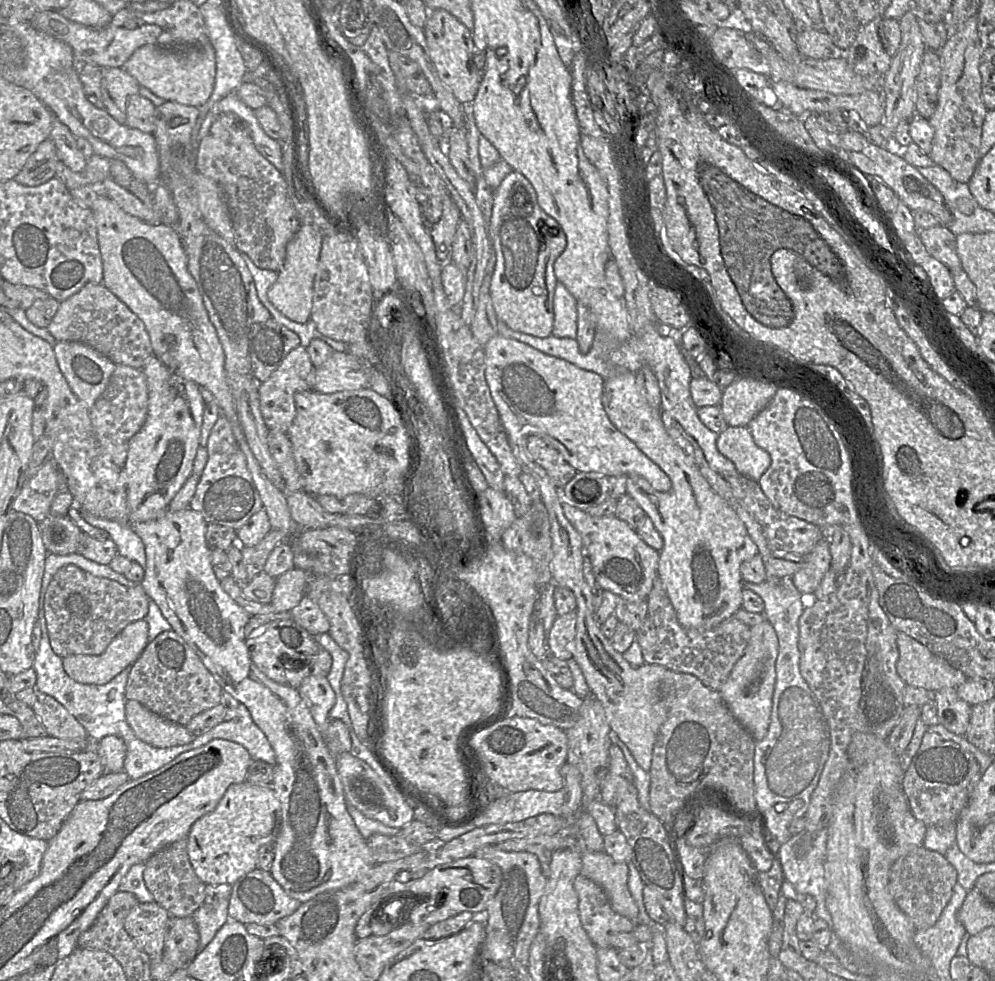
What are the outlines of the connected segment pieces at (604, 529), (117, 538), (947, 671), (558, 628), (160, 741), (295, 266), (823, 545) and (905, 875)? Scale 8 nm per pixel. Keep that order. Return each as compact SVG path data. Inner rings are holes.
M566 503L562 508L565 517L581 536L597 585L629 602L645 600L657 575L660 552L648 546L634 529L613 514L593 517Z
M84 513L85 521L106 531L115 542L118 554L145 566L145 546L141 538L127 525Z
M898 632L897 647L896 670L906 685L937 692L957 688L967 679L963 672L904 633Z
M576 611L567 614L557 615L547 638L547 647L557 658L568 660L573 658L572 642L576 633Z
M127 700L125 716L137 738L154 747L185 745L195 738L184 725L159 716L136 700Z
M301 224L294 237L286 246L286 255L278 278L267 291L268 301L286 318L296 323L310 319L314 281L322 246L322 235L313 226Z
M823 537L806 556L803 566L791 578L802 594L813 593L831 568L828 540Z
M921 846L893 863L887 888L896 905L913 922L916 930L923 931L938 921L956 883L957 871L945 857Z

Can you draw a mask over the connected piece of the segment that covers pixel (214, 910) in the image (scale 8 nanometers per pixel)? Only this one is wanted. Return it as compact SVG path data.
M229 898L203 903L191 916L199 933L201 949L212 941L217 931L229 920L228 906Z

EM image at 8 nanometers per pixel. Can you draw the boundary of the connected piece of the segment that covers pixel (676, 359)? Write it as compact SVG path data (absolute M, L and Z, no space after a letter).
M498 321L497 324L498 335L523 342L547 355L568 361L578 368L595 372L603 379L616 375L616 373L636 373L644 368L651 370L659 384L662 410L677 421L685 432L698 443L711 469L722 476L736 475L738 472L734 464L717 449L718 434L707 428L698 417L698 408L693 403L690 394L690 382L693 379L693 374L680 344L671 336L661 335L658 332L658 325L645 329L641 332L634 332L628 340L620 345L611 342L603 332L596 330L591 349L587 354L583 354L578 342L573 338L552 335L540 338L513 331L502 321Z

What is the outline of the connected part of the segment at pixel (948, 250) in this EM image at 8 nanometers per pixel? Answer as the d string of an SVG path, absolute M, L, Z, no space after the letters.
M939 225L917 230L928 254L945 264L950 270L961 270L962 265L956 249L956 235L947 228Z

